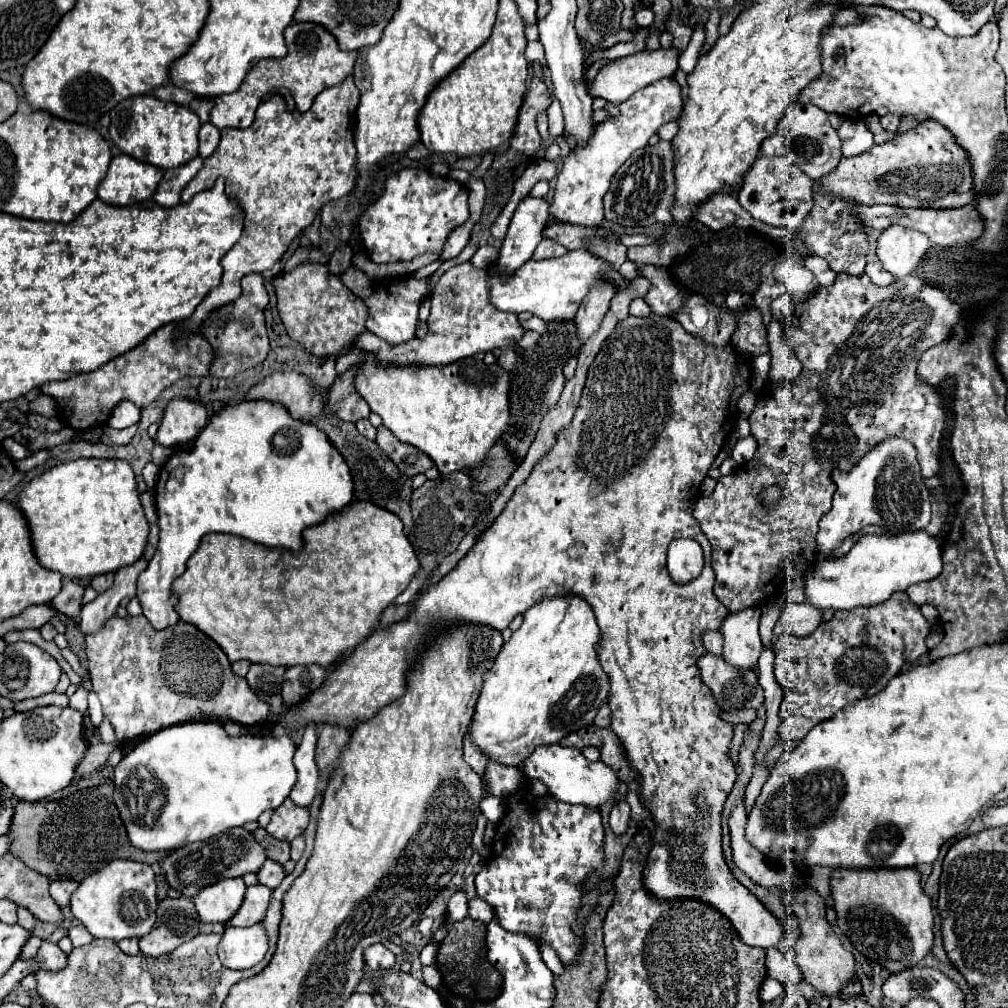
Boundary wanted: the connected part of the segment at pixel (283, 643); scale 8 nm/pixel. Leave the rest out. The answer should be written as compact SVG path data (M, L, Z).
M353 500L349 506L339 510L337 514L329 514L321 524L305 528L303 530L303 548L301 552L291 552L291 550L281 550L281 556L277 554L275 548L259 546L249 540L243 540L239 536L227 536L227 534L207 534L201 538L201 546L193 552L193 556L187 560L187 570L173 582L173 596L177 598L177 614L181 620L197 626L201 632L205 632L209 638L213 638L221 650L227 654L231 662L237 660L249 660L249 662L259 662L259 664L273 664L273 666L297 666L297 664L321 664L321 666L331 666L339 656L345 654L345 650L355 648L369 630L375 626L377 618L381 612L405 590L409 584L409 578L417 574L417 556L413 554L413 548L409 546L407 536L403 534L403 522L395 516L389 514L387 510L381 510L379 506L373 506L371 502L363 500Z

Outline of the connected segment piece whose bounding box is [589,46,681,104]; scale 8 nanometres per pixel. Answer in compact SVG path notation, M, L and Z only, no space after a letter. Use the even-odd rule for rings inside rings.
M657 48L657 50L643 50L625 58L619 58L615 62L607 62L599 74L589 80L589 96L591 98L603 98L611 104L619 104L625 102L633 92L641 90L643 86L649 86L651 82L665 78L665 76L673 76L677 70L677 62L679 62L681 52L677 48Z

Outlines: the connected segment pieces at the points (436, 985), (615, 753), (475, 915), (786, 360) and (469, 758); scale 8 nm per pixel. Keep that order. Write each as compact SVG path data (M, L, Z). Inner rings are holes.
M435 964L423 968L423 982L425 982L429 988L433 988L433 990L439 992L439 988L441 988L441 974L439 974L439 970L437 970Z
M585 726L569 736L565 736L561 746L575 746L575 748L585 748L585 746L595 746L601 752L601 760L605 766L609 766L621 782L625 780L637 780L637 774L631 770L629 760L625 756L625 750L621 750L619 740L609 728L599 728L599 726ZM583 736L583 738L581 738Z
M473 898L473 900L469 900L469 904L467 904L467 916L473 918L473 920L479 920L479 922L483 922L483 924L489 924L491 918L493 918L493 908L491 908L485 900Z
M773 318L767 326L767 342L769 342L769 354L771 354L771 370L769 380L771 382L789 382L801 372L801 362L791 352L783 338L781 322Z
M465 736L465 762L477 770L477 774L483 778L485 776L485 768L487 768L487 762L489 762L489 756L481 754L475 746L471 746L469 742L469 736Z

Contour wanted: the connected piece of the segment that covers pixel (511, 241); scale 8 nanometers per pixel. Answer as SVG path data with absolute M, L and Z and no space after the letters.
M525 196L517 204L497 262L505 276L533 256L537 244L541 242L541 232L549 220L547 208L549 204L543 198L533 196Z

